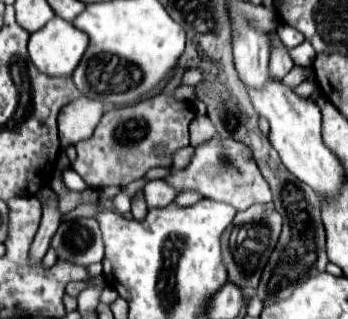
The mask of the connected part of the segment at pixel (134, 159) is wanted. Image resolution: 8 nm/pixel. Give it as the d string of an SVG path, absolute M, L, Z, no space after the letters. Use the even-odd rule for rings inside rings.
M177 67L175 75L169 79L167 87L159 95L129 107L107 111L95 127L93 135L75 145L77 159L71 167L83 177L89 187L125 187L131 181L141 179L153 167L171 167L173 153L189 145L189 123L195 117L193 105L189 105L187 101L177 101L173 97L173 91L181 85L183 73L185 69ZM155 145L165 145L165 157L157 157L153 153Z

